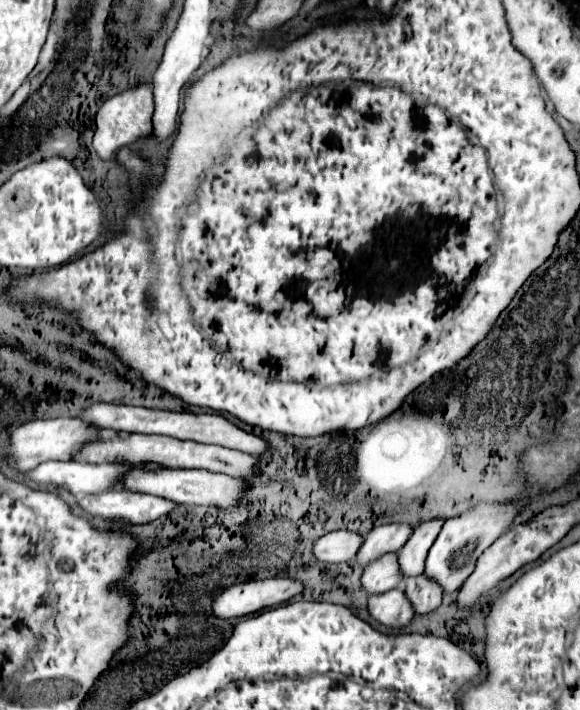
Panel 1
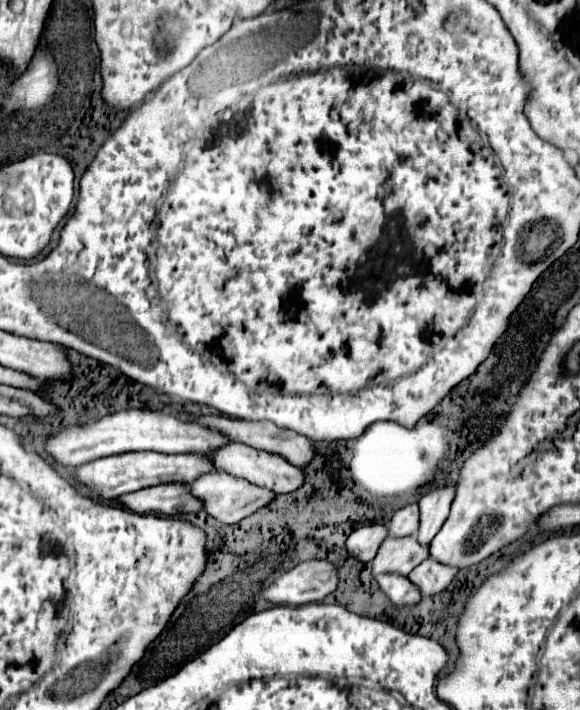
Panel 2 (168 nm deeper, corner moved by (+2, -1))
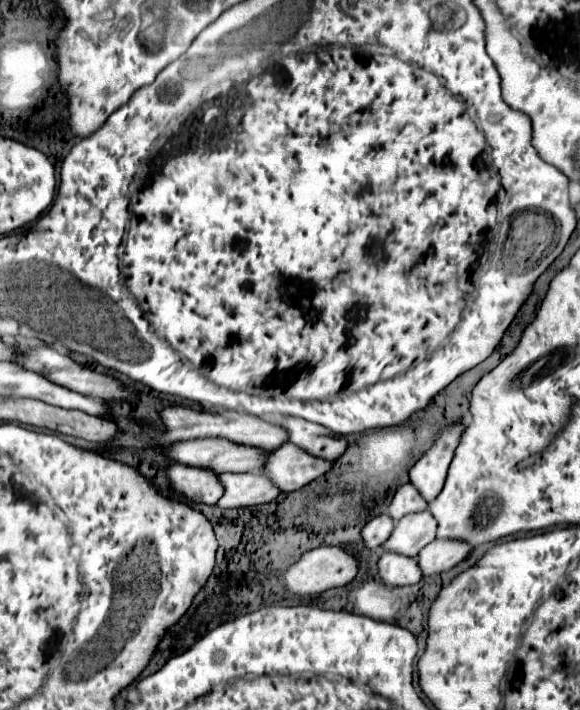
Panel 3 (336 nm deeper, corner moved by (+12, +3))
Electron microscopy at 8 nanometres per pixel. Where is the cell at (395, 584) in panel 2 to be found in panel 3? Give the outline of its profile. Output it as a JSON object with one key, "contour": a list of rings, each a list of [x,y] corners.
{"contour":[[[382,552],[378,560],[380,578],[388,586],[408,586],[416,584],[422,578],[418,558],[400,556],[398,552]]]}

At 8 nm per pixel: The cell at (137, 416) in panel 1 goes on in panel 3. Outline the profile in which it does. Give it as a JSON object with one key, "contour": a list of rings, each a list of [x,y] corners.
{"contour":[[[286,418],[280,426],[288,430],[290,442],[294,442],[296,446],[304,448],[306,452],[318,458],[336,460],[348,448],[346,436],[336,436],[330,430],[322,428],[320,424],[314,424],[302,418]]]}

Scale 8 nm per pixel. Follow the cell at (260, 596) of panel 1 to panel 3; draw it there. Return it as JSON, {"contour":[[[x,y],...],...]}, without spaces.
{"contour":[[[322,546],[316,550],[306,552],[300,562],[292,564],[284,574],[282,574],[282,584],[288,592],[292,594],[318,594],[324,592],[328,588],[336,588],[336,586],[346,586],[348,582],[354,580],[354,576],[358,574],[358,560],[346,552],[340,546]]]}

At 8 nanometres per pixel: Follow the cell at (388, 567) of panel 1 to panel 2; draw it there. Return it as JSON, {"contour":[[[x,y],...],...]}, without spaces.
{"contour":[[[406,536],[406,538],[386,538],[380,548],[376,558],[372,560],[372,576],[378,574],[400,574],[400,576],[408,576],[420,562],[424,562],[428,558],[428,548],[422,548],[414,536]]]}

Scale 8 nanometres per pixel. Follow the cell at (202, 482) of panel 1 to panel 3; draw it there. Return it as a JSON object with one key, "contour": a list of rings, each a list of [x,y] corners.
{"contour":[[[222,474],[220,482],[224,484],[226,492],[218,502],[220,508],[244,508],[244,506],[258,506],[276,500],[282,492],[276,484],[264,474]]]}

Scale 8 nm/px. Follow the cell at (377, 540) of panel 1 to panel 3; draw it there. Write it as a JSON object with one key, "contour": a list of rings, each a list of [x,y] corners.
{"contour":[[[408,482],[398,488],[398,492],[388,508],[388,514],[394,518],[394,522],[398,522],[402,516],[412,514],[412,512],[422,512],[426,508],[428,508],[428,502],[424,502],[420,492]]]}

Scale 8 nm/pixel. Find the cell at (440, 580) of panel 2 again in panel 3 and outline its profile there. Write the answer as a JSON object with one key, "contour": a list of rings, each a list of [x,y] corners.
{"contour":[[[434,540],[418,554],[418,564],[424,572],[424,576],[440,574],[450,568],[454,568],[458,562],[462,562],[470,554],[470,546],[464,540]]]}

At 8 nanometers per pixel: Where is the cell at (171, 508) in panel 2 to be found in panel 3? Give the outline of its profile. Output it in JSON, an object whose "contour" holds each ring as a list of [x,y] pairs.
{"contour":[[[172,464],[166,474],[174,492],[190,502],[216,504],[224,494],[224,486],[220,484],[218,474],[210,468]]]}

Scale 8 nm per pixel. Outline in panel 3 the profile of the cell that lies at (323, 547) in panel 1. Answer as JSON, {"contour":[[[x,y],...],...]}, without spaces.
{"contour":[[[380,514],[380,516],[372,518],[368,522],[368,526],[362,530],[364,544],[368,548],[372,548],[372,550],[378,548],[378,546],[382,546],[388,540],[388,536],[392,534],[392,530],[394,530],[394,520],[388,514]]]}

